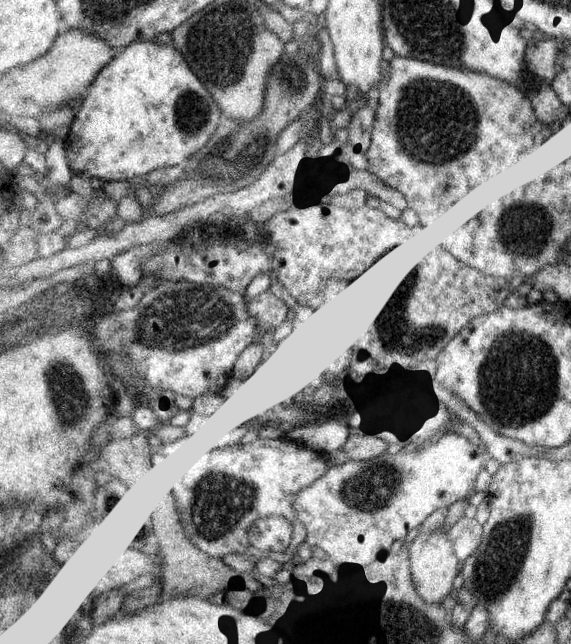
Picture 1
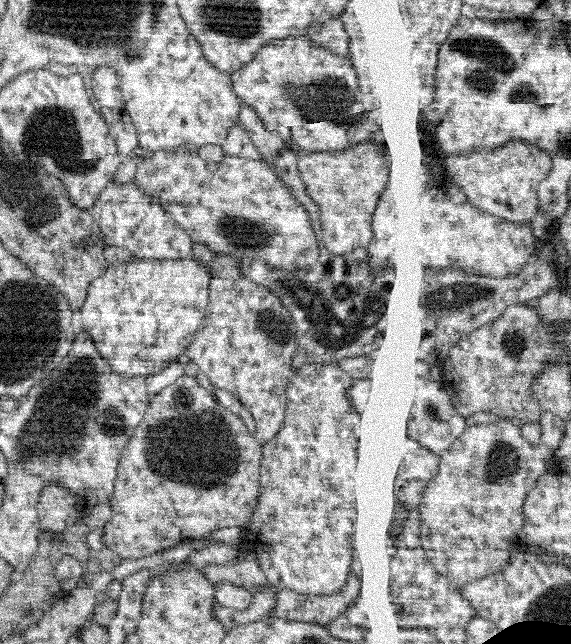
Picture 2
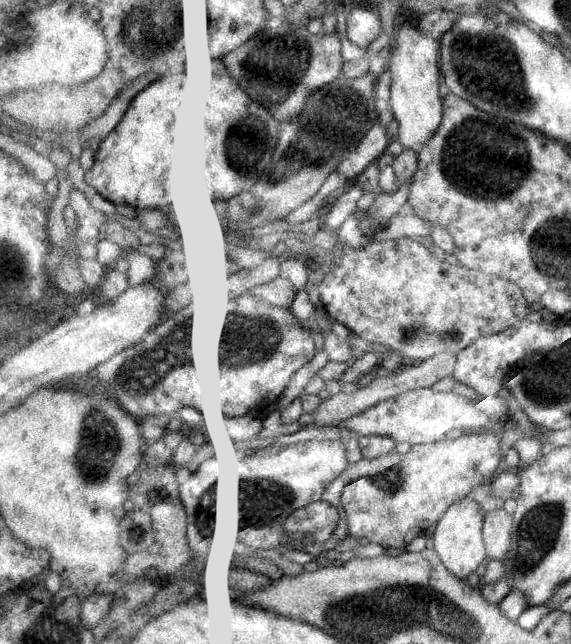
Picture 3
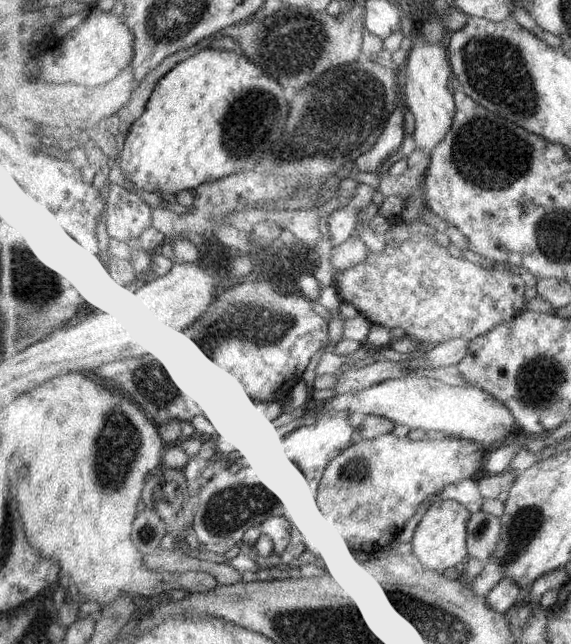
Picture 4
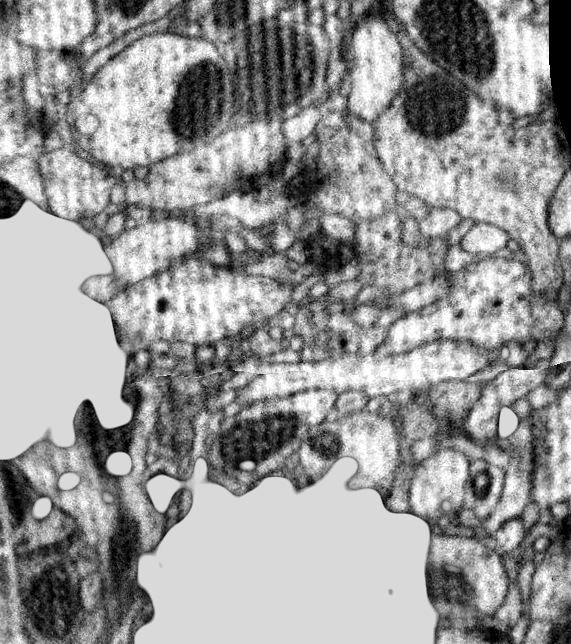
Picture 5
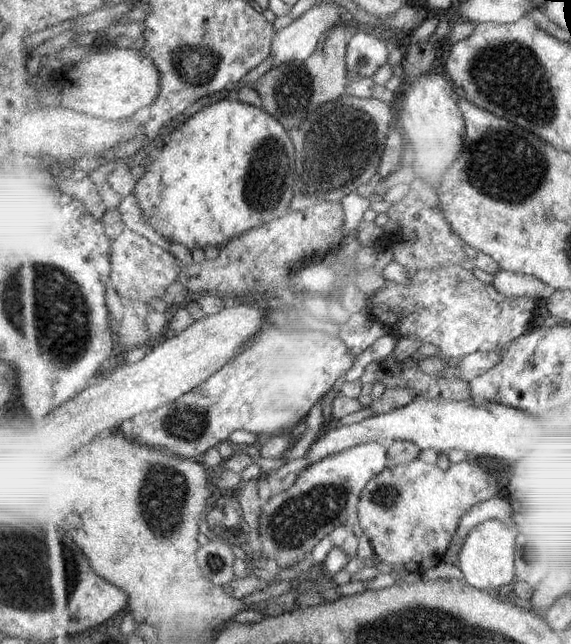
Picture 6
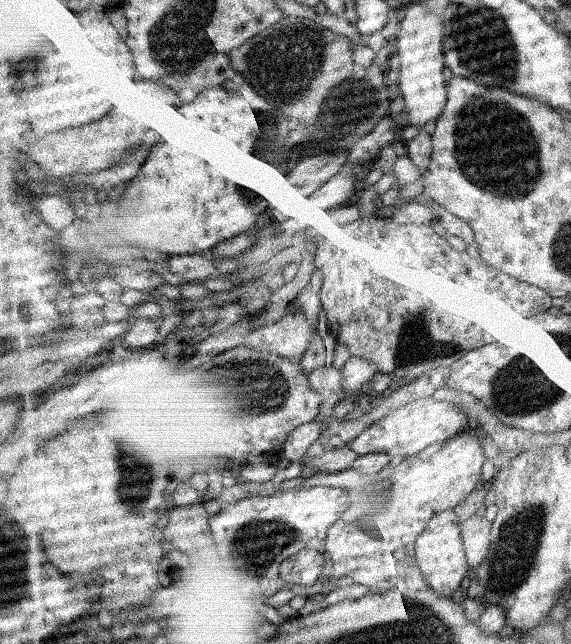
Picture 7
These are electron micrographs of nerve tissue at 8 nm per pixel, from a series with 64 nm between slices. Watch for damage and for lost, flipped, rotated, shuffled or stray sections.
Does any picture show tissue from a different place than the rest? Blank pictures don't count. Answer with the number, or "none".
2

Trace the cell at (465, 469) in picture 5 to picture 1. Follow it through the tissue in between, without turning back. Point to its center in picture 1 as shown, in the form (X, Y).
(435, 567)

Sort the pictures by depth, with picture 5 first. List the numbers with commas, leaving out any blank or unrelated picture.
5, 6, 4, 3, 7, 1

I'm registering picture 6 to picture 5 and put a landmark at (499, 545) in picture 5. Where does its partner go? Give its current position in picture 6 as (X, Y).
(556, 615)

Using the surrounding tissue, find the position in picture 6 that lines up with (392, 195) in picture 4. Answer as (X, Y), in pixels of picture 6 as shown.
(398, 217)

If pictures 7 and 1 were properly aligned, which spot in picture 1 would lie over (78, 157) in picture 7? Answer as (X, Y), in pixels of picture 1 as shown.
(28, 93)

